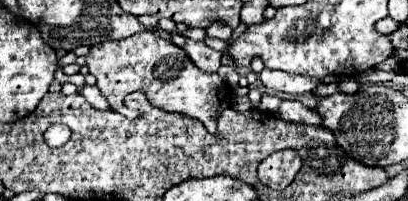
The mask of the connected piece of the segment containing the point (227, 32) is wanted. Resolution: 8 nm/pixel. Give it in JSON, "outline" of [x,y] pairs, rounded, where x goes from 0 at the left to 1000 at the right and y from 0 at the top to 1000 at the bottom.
{"outline":[[[517,114],[512,134],[507,134],[507,174],[512,184],[527,184],[527,194],[547,194],[547,204],[561,204],[566,194],[566,134],[556,134],[556,124],[547,124],[547,114]]]}

